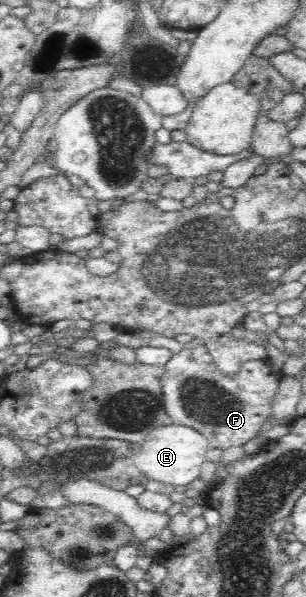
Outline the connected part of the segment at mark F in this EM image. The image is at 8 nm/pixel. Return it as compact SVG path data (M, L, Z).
M199 344L195 348L182 349L173 354L167 361L161 377L161 389L163 403L173 424L190 427L198 431L209 442L210 448L221 451L233 447L243 447L261 431L261 426L270 418L272 399L278 392L282 373L278 373L271 360L246 362L235 374L223 374L218 372L213 357L205 344Z

